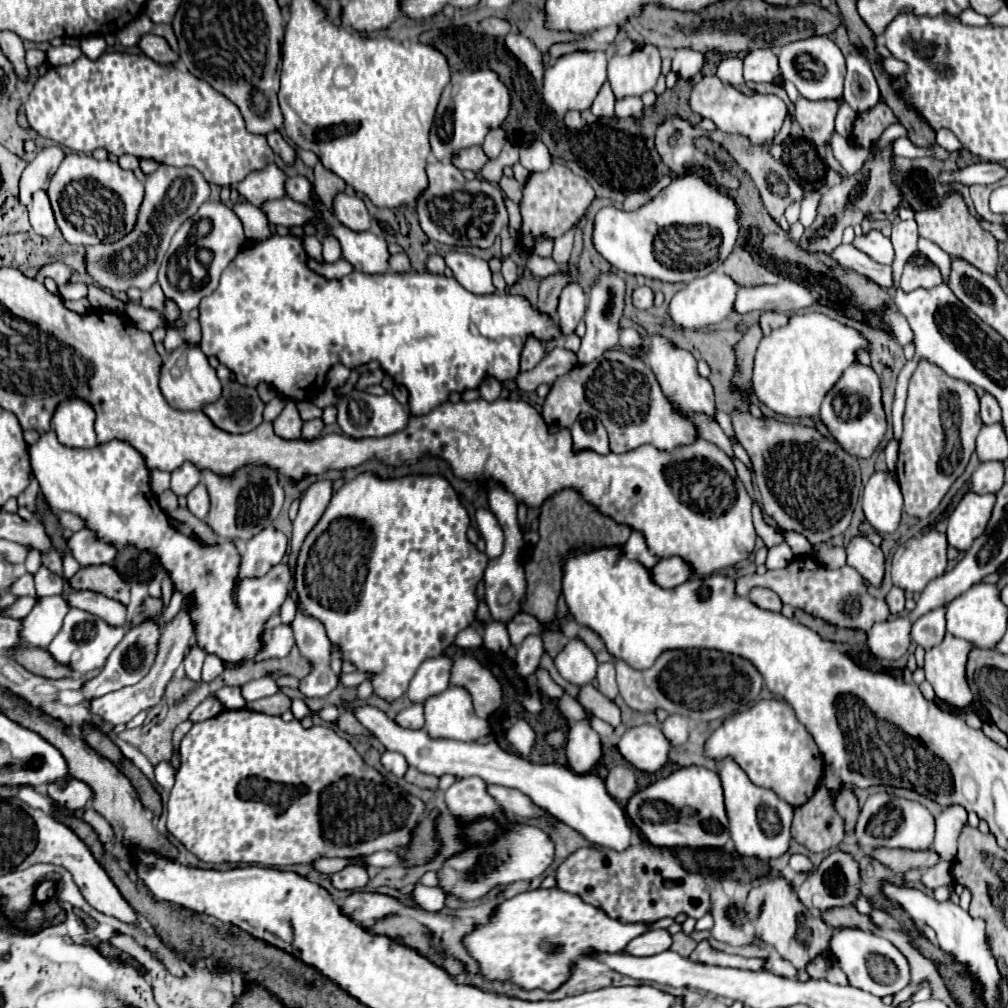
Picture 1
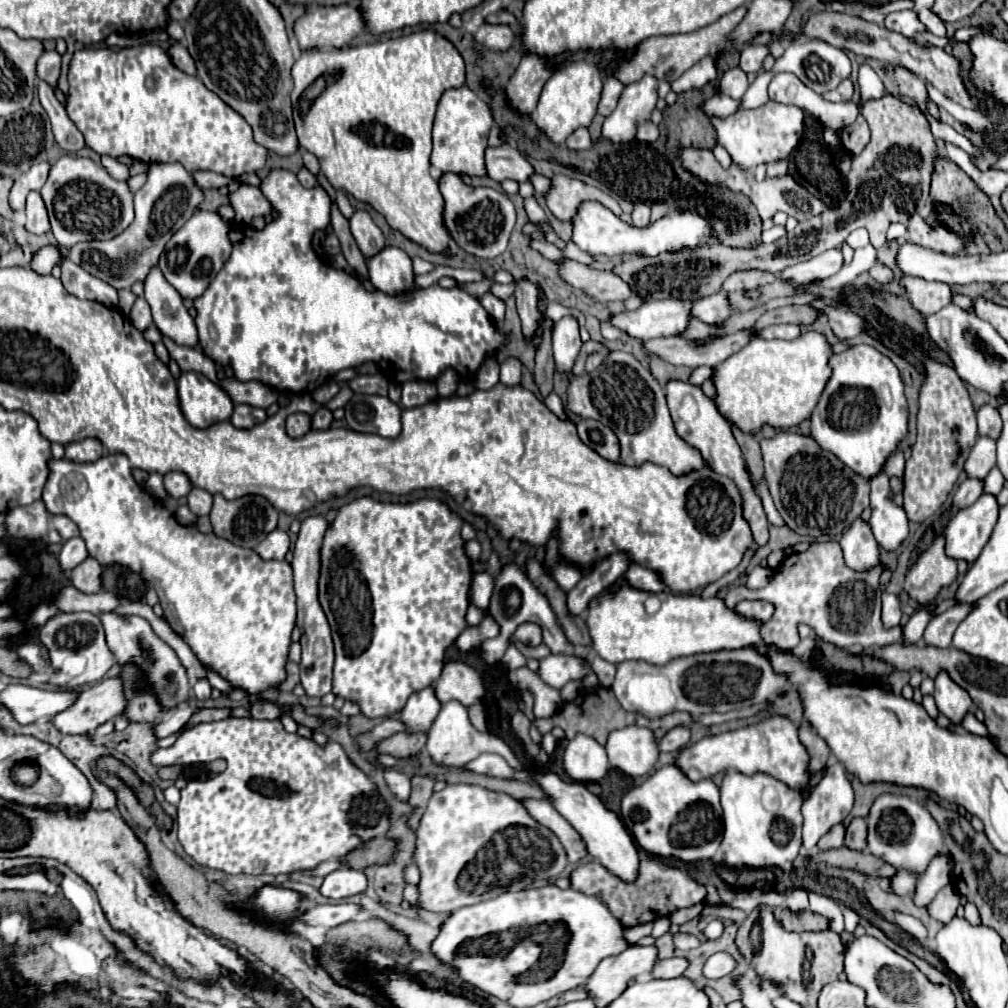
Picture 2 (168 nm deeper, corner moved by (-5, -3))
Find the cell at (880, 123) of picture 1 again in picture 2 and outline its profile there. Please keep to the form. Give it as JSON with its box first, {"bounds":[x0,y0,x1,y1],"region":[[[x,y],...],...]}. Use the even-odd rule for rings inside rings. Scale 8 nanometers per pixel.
{"bounds":[841,115,871,155],"region":[[[859,115],[853,125],[845,127],[845,129],[841,131],[841,147],[845,149],[845,153],[857,155],[857,153],[861,153],[863,147],[869,143],[869,137],[871,137],[869,125],[867,125],[865,117]]]}

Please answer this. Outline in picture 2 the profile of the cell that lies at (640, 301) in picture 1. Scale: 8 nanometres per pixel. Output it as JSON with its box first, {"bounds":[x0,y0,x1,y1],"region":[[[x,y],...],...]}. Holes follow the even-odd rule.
{"bounds":[557,257,631,301],"region":[[[563,257],[557,265],[557,273],[563,281],[573,285],[575,289],[585,291],[595,301],[623,301],[631,295],[629,285],[609,269],[599,271]]]}

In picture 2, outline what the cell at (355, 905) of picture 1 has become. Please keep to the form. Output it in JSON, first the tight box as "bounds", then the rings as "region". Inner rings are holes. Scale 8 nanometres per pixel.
{"bounds":[301,903,359,929],"region":[[[327,903],[327,905],[315,905],[305,911],[305,917],[301,917],[301,923],[305,925],[319,925],[325,929],[337,927],[345,921],[351,921],[359,913],[357,905],[351,903]]]}

